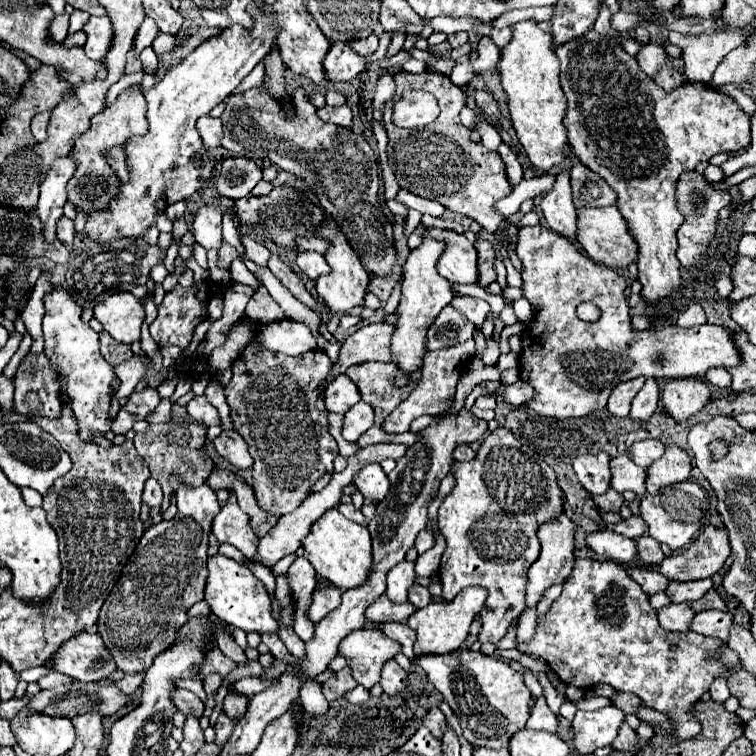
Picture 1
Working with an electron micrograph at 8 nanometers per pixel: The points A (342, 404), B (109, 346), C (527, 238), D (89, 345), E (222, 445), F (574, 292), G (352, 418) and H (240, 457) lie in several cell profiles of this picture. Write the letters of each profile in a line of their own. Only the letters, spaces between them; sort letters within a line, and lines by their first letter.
A
B
C F
D
E H
G

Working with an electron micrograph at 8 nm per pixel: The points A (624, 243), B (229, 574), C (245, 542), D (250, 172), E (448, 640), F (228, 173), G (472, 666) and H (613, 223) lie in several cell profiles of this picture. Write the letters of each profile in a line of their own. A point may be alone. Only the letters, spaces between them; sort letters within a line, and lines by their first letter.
A H
B
C
D F
E
G

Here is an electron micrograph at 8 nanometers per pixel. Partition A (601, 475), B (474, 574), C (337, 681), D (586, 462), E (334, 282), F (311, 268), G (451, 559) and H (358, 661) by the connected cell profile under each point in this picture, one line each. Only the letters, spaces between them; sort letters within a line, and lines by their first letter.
A D
B G
C
E
F
H

